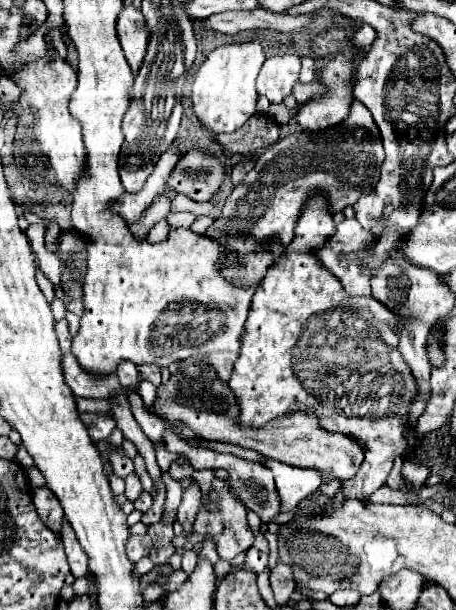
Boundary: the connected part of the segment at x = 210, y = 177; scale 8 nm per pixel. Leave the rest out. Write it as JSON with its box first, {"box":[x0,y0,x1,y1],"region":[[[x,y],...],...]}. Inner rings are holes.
{"box":[167,150,225,202],"region":[[[191,150],[185,158],[179,160],[167,184],[179,194],[187,194],[197,202],[207,202],[221,186],[223,174],[225,168],[217,158]]]}

